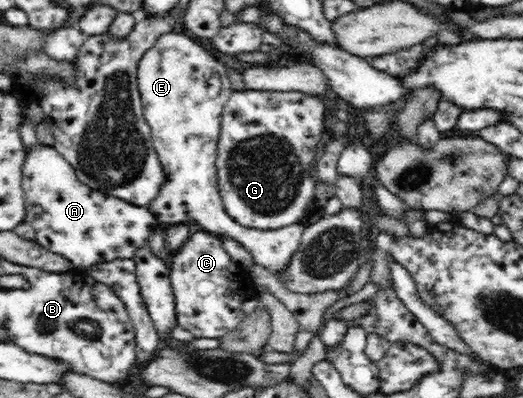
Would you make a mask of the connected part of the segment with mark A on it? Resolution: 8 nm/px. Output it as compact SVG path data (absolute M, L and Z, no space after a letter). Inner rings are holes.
M37 142L29 148L27 156L25 157L24 165L22 166L22 175L23 175L23 190L25 193L26 200L26 213L24 221L30 223L34 230L36 230L36 240L42 247L46 250L51 251L53 254L58 254L64 256L66 259L69 259L73 264L74 269L88 269L96 263L108 263L114 261L115 259L133 259L135 251L142 247L144 244L148 244L147 239L151 236L151 233L155 230L156 226L163 226L160 223L156 216L151 212L148 207L136 206L136 204L125 202L123 199L113 198L100 191L95 189L90 189L88 186L84 185L75 174L74 168L71 166L71 163L68 163L68 160L64 158L59 151L56 151L54 146L44 146Z

